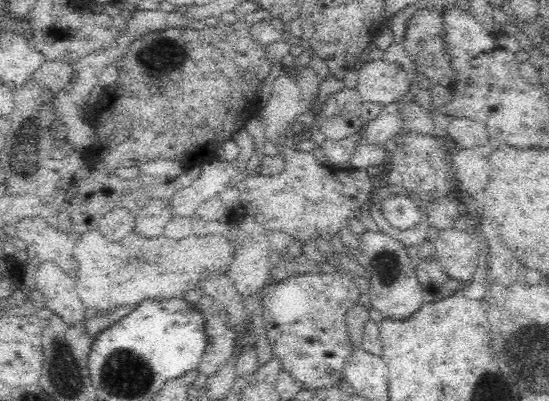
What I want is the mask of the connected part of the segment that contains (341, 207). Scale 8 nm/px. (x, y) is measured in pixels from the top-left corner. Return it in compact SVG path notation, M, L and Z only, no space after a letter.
M290 143L279 146L279 154L285 159L285 170L275 176L252 174L236 184L245 200L255 208L256 221L266 230L278 230L294 238L301 245L305 240L331 240L337 232L347 228L347 222L361 214L361 208L369 204L369 192L373 192L373 180L365 170L337 170L317 161L312 151L295 150Z

